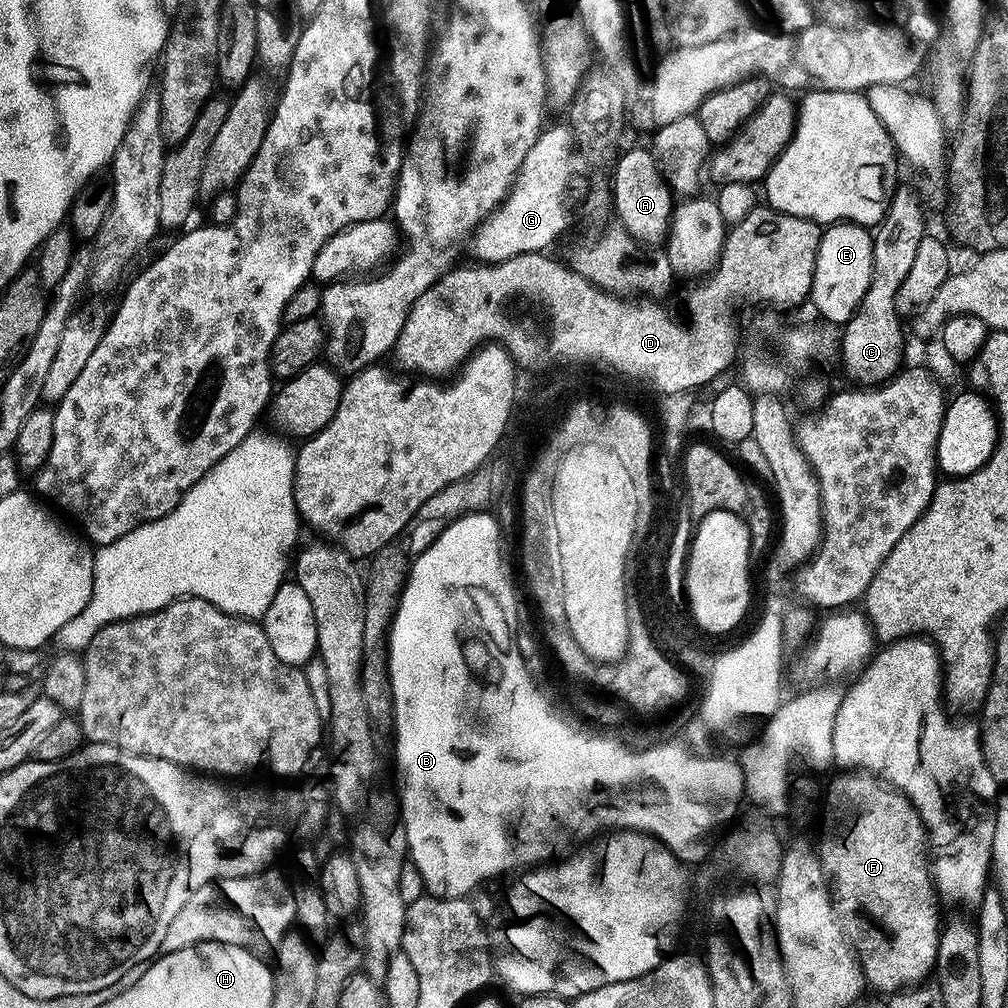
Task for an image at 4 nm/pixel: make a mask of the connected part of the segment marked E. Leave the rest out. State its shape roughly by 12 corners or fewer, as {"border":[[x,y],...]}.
{"border":[[823,229],[810,274],[822,319],[843,326],[870,286],[873,233]]}

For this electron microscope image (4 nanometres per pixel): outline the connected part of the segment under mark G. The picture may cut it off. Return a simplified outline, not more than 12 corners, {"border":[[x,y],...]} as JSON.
{"border":[[570,127],[530,146],[470,237],[481,265],[544,252],[567,230]]}

